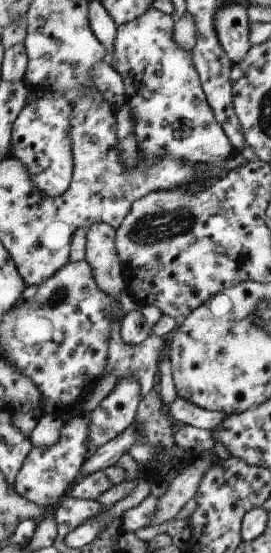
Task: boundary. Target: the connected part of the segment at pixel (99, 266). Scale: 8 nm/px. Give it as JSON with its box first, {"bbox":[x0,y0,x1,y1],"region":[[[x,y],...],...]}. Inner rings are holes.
{"bbox":[84,222,124,298],"region":[[[96,222],[84,236],[84,261],[89,265],[95,284],[106,295],[117,298],[124,290],[122,267],[114,249],[114,230]]]}

